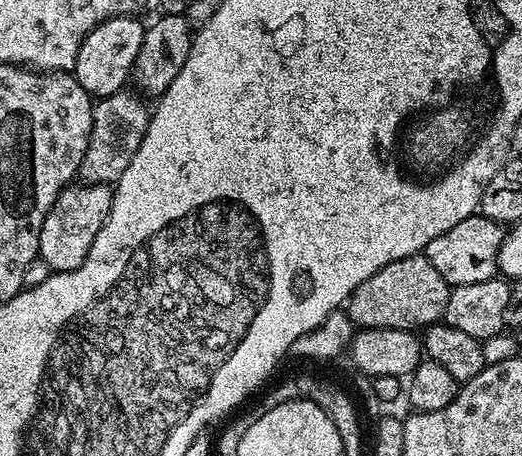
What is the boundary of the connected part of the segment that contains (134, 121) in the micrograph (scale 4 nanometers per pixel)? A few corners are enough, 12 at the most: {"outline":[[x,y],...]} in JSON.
{"outline":[[118,90],[95,102],[84,183],[114,184],[141,140],[151,110]]}

